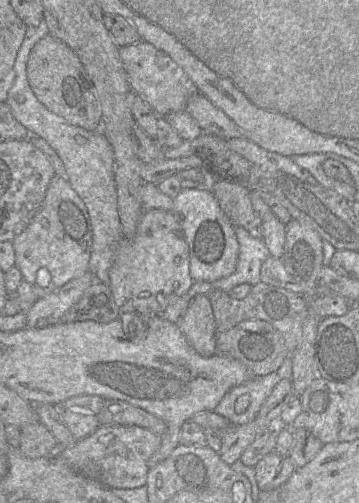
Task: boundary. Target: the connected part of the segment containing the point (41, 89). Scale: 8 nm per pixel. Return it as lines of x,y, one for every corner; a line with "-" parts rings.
49,34
41,38
29,54
26,75
35,97
50,112
86,131
101,130
100,106
92,81
76,53
65,43

